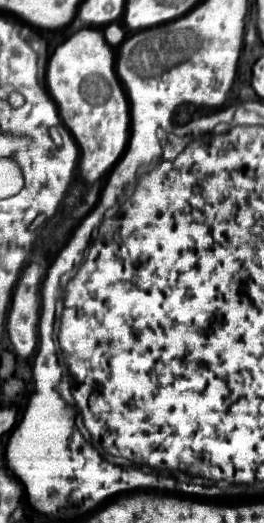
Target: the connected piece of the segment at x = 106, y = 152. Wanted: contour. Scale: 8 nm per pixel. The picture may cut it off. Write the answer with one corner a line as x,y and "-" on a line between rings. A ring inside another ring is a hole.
82,28
60,44
48,60
46,88
58,106
64,126
80,148
78,172
82,182
90,186
112,170
124,152
130,134
128,100
114,72
114,50
104,40
104,32

